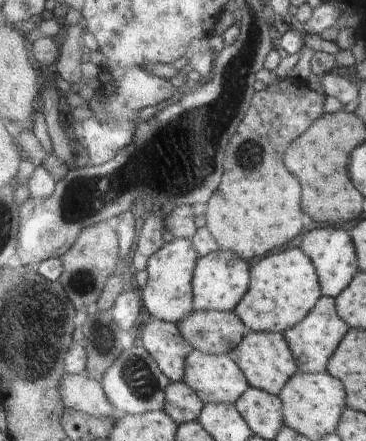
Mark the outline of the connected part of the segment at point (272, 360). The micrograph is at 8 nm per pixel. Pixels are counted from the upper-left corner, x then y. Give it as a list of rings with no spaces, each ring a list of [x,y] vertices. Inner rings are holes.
[[[251,332],[229,355],[244,369],[252,387],[280,396],[287,384],[300,372],[300,365],[284,333]]]

